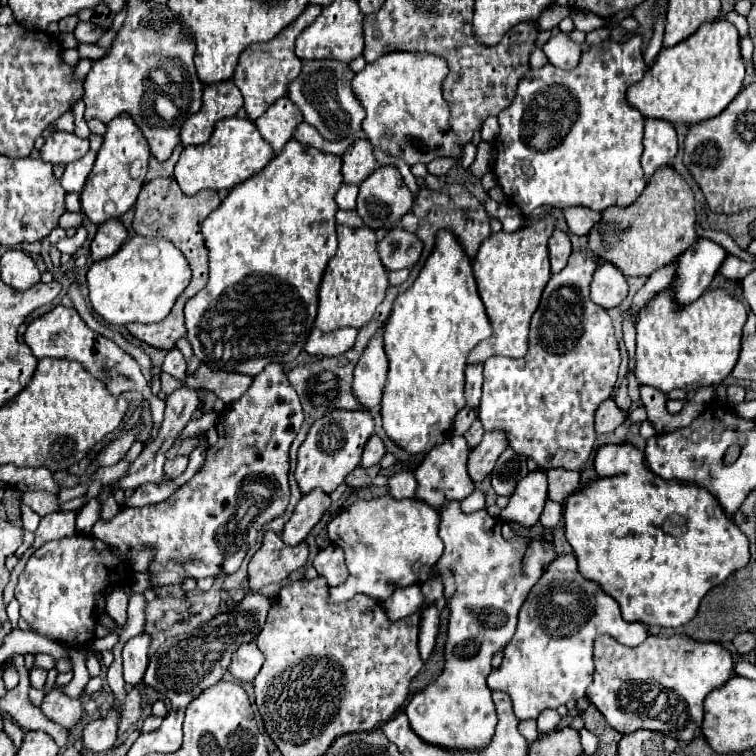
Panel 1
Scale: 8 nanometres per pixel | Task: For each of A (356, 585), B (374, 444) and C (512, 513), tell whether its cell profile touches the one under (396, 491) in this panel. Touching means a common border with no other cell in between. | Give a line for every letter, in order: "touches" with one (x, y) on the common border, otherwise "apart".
A: touches (399, 499)
B: apart
C: apart

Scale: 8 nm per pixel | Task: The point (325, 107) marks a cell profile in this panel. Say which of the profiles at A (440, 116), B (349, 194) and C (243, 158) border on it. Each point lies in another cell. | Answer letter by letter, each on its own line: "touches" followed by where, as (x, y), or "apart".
A: touches (357, 101)
B: apart
C: apart

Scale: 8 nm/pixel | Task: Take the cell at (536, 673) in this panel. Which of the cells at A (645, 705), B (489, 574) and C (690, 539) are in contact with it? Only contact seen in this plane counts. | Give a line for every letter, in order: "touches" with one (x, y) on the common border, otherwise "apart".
A: touches (618, 642)
B: touches (524, 601)
C: touches (608, 594)

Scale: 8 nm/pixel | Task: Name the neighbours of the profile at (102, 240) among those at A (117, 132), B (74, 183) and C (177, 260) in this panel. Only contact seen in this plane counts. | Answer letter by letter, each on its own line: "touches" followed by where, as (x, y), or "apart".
A: touches (109, 218)
B: apart
C: touches (113, 254)

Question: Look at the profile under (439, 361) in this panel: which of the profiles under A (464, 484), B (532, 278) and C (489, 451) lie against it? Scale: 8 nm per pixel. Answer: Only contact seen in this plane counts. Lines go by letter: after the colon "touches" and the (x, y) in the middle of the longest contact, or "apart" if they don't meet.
A: touches (437, 446)
B: touches (484, 310)
C: apart

